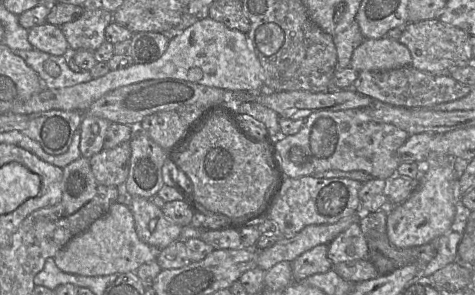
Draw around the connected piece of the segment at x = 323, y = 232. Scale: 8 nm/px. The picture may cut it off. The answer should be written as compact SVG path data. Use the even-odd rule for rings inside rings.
M358 212L335 223L308 225L291 237L279 237L271 247L259 250L257 267L267 271L279 262L292 262L317 245L329 244L355 222L359 222Z

